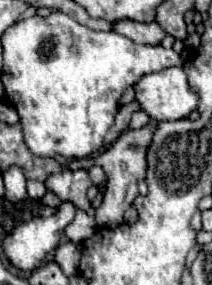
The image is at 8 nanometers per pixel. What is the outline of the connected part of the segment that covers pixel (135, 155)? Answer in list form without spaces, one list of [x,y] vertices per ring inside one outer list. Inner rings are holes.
[[[150,120],[144,128],[138,128],[138,130],[130,128],[130,130],[122,132],[120,138],[116,142],[112,142],[110,148],[102,150],[98,156],[73,160],[68,164],[68,168],[71,170],[88,170],[92,166],[102,166],[104,172],[106,172],[108,188],[104,192],[102,204],[96,208],[96,224],[98,226],[108,226],[108,228],[118,226],[122,222],[124,212],[134,202],[134,198],[138,196],[138,182],[146,178],[146,150],[148,150],[148,144],[152,142],[152,132],[156,132],[156,124],[158,122]]]

